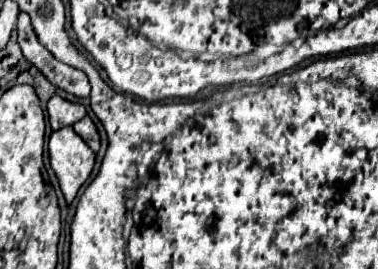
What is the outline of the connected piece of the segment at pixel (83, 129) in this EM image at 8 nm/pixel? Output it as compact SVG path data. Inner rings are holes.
M85 116L83 120L79 120L77 124L73 124L73 130L87 142L87 146L97 152L99 150L99 134L97 134L97 128L93 124L93 120L89 116Z

